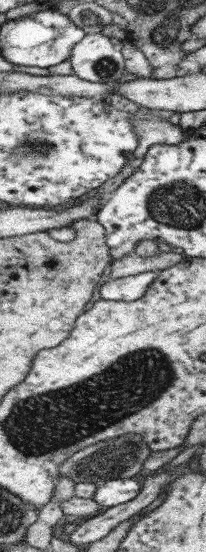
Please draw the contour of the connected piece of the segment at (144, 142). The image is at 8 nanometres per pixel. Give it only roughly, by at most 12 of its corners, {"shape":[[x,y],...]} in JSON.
{"shape":[[129,116],[139,137],[136,158],[155,143],[175,144],[185,131],[163,120]]}

